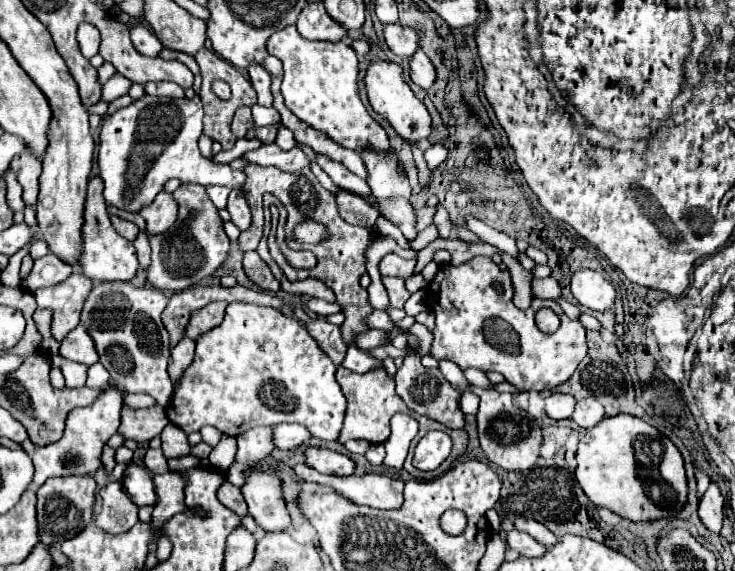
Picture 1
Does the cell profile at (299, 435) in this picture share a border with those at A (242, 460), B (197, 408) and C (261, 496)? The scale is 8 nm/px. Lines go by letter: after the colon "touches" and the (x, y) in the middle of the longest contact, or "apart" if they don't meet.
A: touches (273, 436)
B: touches (296, 423)
C: apart

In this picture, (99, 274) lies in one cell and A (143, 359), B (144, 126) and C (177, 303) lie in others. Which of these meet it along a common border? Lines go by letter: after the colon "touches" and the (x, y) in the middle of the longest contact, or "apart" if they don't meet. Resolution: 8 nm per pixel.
A: touches (112, 281)
B: touches (102, 188)
C: apart

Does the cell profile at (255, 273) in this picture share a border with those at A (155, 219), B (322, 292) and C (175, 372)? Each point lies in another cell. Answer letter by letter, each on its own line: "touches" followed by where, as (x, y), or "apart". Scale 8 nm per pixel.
A: apart
B: touches (269, 268)
C: apart

